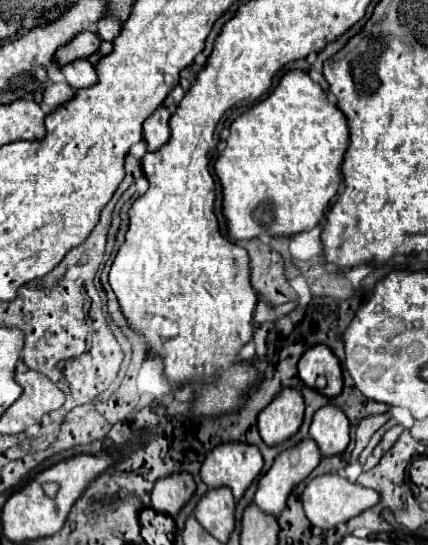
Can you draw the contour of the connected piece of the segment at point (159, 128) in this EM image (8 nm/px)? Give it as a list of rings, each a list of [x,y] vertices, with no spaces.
[[[160,106],[146,122],[144,122],[144,140],[148,142],[148,150],[154,152],[164,146],[170,138],[170,112],[166,106]]]

